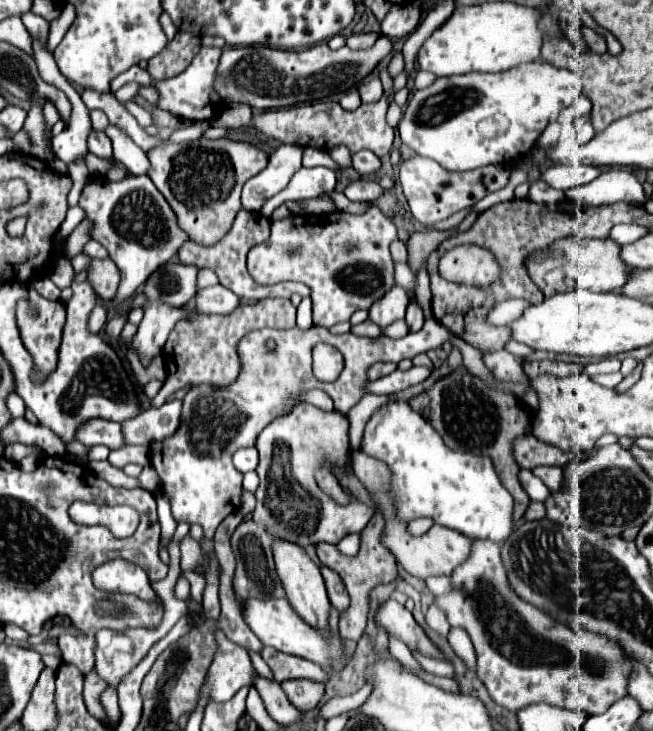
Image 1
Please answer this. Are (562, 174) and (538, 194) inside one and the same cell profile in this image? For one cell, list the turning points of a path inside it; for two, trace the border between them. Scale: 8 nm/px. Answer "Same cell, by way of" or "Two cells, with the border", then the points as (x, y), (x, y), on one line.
Two cells, with the border (538, 180), (539, 182), (544, 182), (546, 185), (553, 187), (554, 189), (561, 190)

